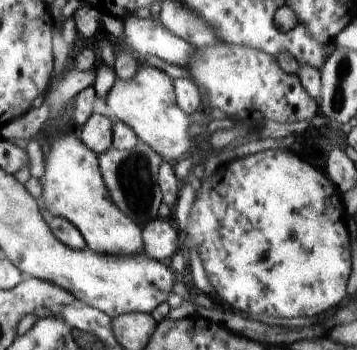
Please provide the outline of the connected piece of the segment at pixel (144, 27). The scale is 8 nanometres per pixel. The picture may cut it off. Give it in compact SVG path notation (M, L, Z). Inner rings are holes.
M130 16L122 20L124 32L122 32L122 42L138 54L140 60L148 56L156 56L168 64L180 66L180 68L190 68L192 56L196 56L196 48L168 32L158 20L152 18L136 18Z

